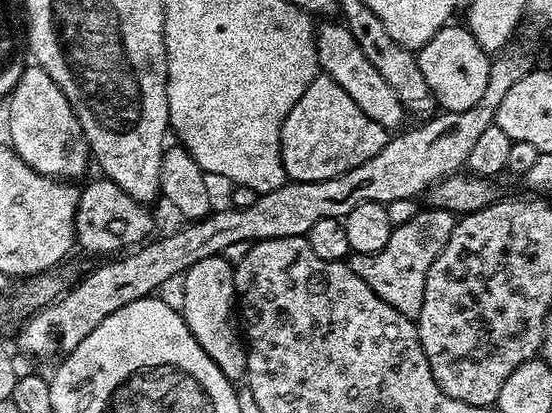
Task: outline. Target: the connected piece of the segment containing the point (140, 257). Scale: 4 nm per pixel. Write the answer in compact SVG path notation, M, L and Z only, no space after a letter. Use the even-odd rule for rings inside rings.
M526 42L517 44L511 45L502 55L493 59L489 65L486 91L483 92L482 99L478 100L473 108L456 113L443 111L423 121L426 123L420 128L412 128L405 133L405 130L399 131L396 134L399 135L393 135L377 156L366 160L365 164L360 164L358 168L351 169L350 172L346 172L342 176L331 177L330 180L324 181L287 181L278 188L274 188L274 192L259 195L256 202L250 204L250 208L245 210L227 208L228 210L220 211L217 209L215 212L209 213L207 218L189 221L184 224L181 230L176 230L173 234L158 239L157 242L145 241L135 252L128 252L123 256L116 256L105 261L108 262L105 266L90 271L73 290L71 287L67 292L61 294L56 301L51 302L49 306L44 306L37 314L31 314L19 327L21 330L20 335L16 338L17 348L32 358L52 358L55 354L57 356L66 355L74 348L78 348L78 344L82 344L82 340L86 340L86 336L90 336L90 332L94 332L94 328L98 328L98 324L102 324L102 320L106 320L106 316L118 312L118 308L122 308L134 300L155 295L159 291L156 289L163 282L170 281L175 274L176 277L183 275L185 270L190 269L194 264L198 264L198 260L206 260L215 254L223 255L228 252L224 250L230 249L231 246L241 245L240 247L243 247L253 240L262 238L305 237L315 221L334 218L342 220L358 204L370 202L393 204L392 202L408 200L414 196L420 195L421 197L434 183L440 182L441 179L448 178L454 173L459 173L467 165L470 151L474 148L475 142L482 136L485 128L495 123L498 107L502 104L503 97L514 88L514 85L518 84L518 80L522 76L528 74L535 67L536 62L533 60L534 52L531 46Z

